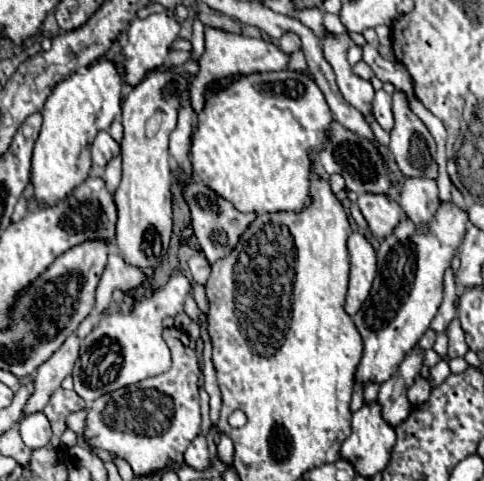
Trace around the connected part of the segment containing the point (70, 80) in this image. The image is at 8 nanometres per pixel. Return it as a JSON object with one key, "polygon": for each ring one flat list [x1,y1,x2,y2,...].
{"polygon":[[112,60,90,64,82,74,70,74,58,82,42,108,42,130,32,154,32,184,36,188,36,204,54,204,68,196,82,180,88,178,92,160,90,144,100,130,108,130,120,116,124,72]]}

